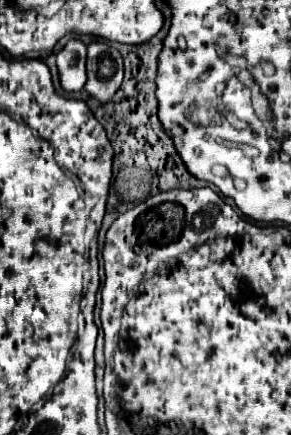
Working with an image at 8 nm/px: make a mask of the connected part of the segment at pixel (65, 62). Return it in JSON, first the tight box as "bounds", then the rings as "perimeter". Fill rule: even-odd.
{"bounds":[56,40,86,92],"perimeter":[[[70,40],[56,54],[60,84],[66,92],[82,90],[86,84],[86,44],[82,40]]]}

